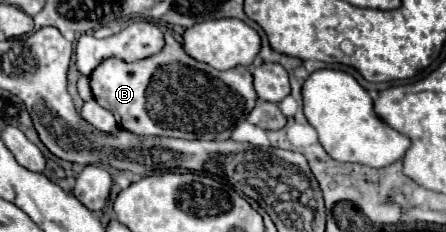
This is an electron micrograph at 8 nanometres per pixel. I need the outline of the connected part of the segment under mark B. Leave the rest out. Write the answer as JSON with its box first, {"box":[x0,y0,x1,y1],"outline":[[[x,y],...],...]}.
{"box":[90,32,258,140],"outline":[[[166,32],[166,46],[148,60],[126,64],[104,60],[92,76],[90,86],[100,106],[110,110],[122,130],[138,136],[170,136],[184,140],[226,140],[232,128],[246,120],[258,96],[254,78],[246,66],[226,72],[190,58],[182,44]]]}

